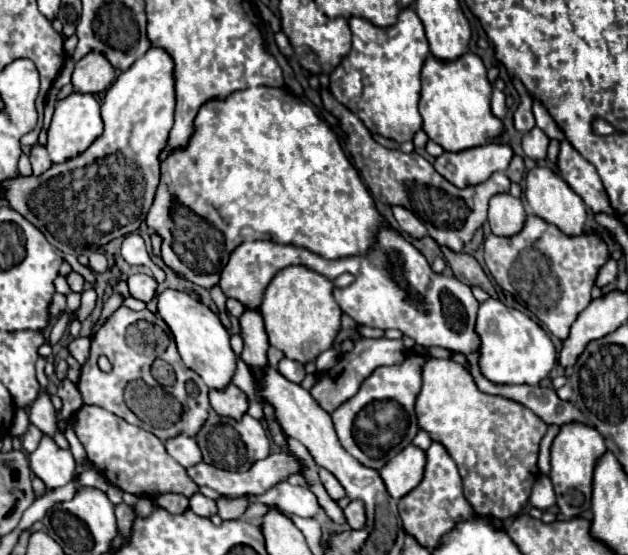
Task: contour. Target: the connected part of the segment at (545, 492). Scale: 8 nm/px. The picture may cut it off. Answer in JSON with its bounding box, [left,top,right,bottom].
[530,476,556,510]

